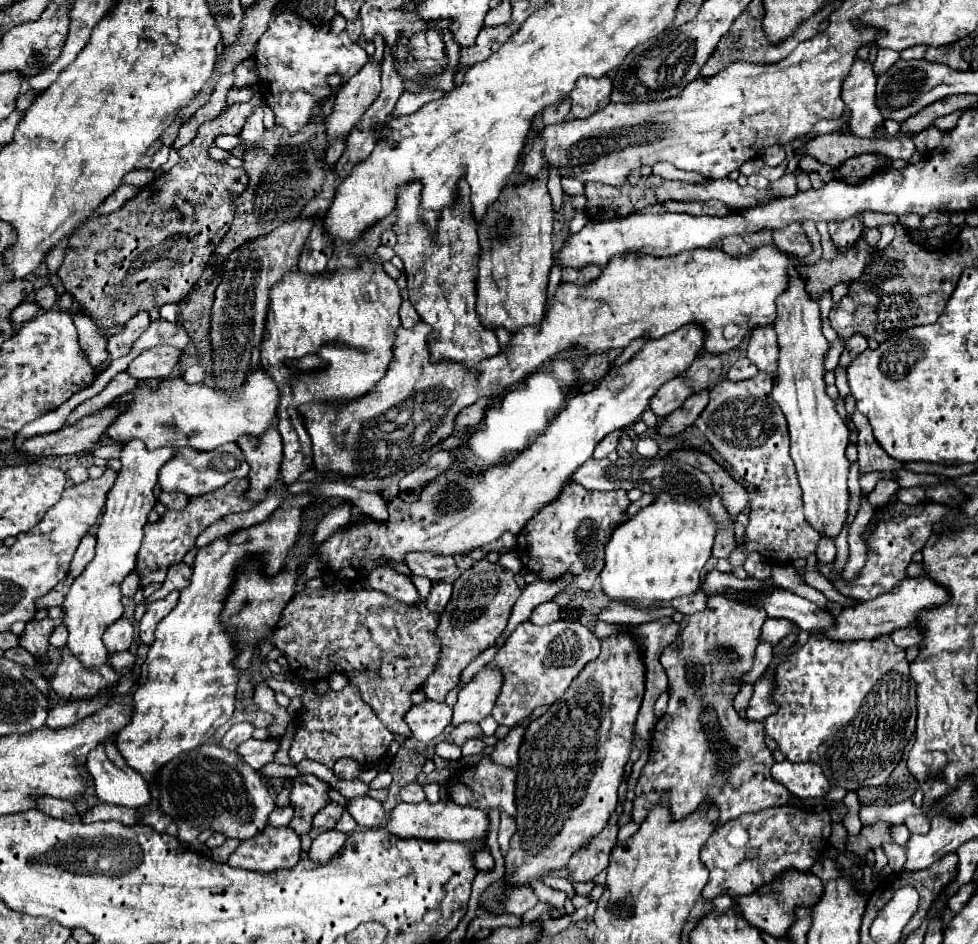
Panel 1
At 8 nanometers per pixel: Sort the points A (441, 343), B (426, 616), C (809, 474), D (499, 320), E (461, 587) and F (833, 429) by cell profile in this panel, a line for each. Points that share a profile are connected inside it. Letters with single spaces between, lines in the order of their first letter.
A
B
C F
D
E

